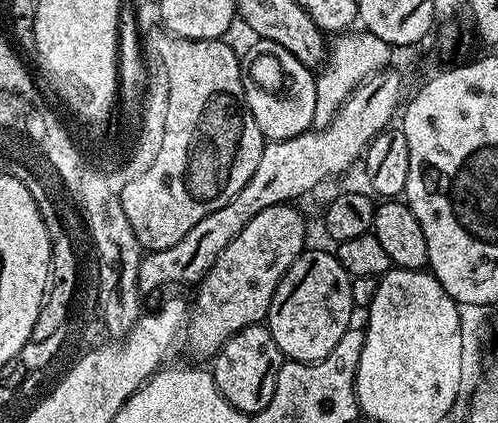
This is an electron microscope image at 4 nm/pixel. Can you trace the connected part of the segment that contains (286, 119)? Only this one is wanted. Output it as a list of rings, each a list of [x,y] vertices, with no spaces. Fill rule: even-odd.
[[[259,40],[256,45],[255,57],[252,58],[251,65],[246,65],[243,81],[249,110],[268,141],[301,135],[315,123],[316,73],[272,40]]]

